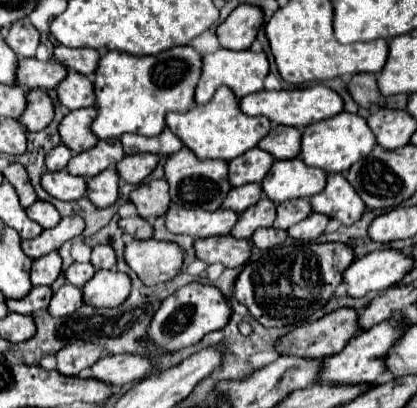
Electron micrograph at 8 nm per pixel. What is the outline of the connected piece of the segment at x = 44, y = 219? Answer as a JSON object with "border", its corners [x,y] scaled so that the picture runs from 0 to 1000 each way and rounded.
{"border":[[[86,490],[72,510],[62,510],[67,529],[82,534],[101,559],[125,559],[144,544],[144,525],[139,515],[129,510],[129,500],[120,495],[101,495],[101,490]]]}

